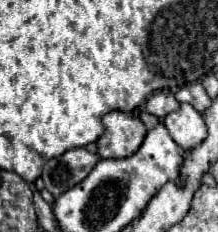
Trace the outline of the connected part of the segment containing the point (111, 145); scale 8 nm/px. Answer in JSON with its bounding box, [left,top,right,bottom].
[97,110,145,158]

